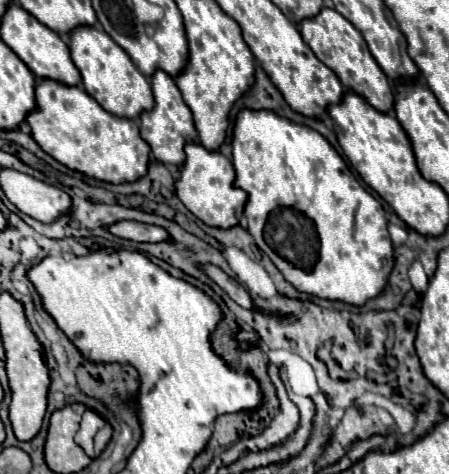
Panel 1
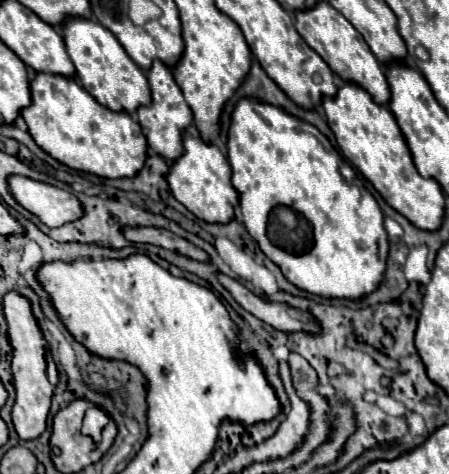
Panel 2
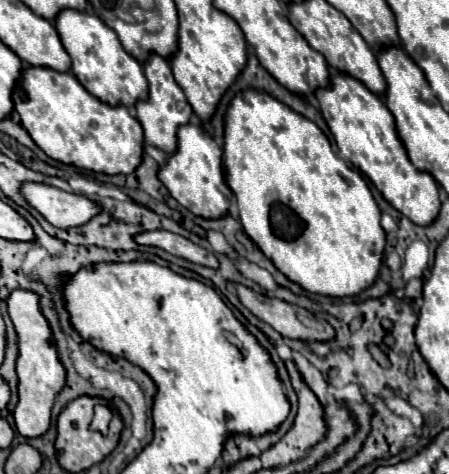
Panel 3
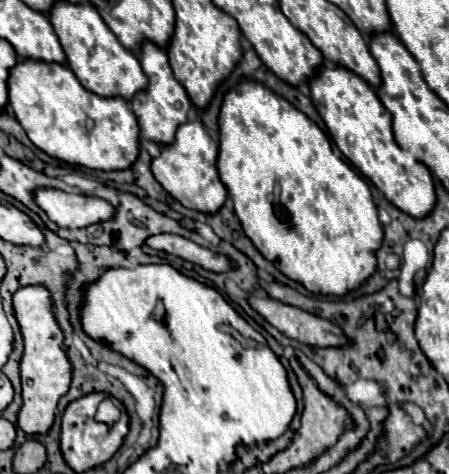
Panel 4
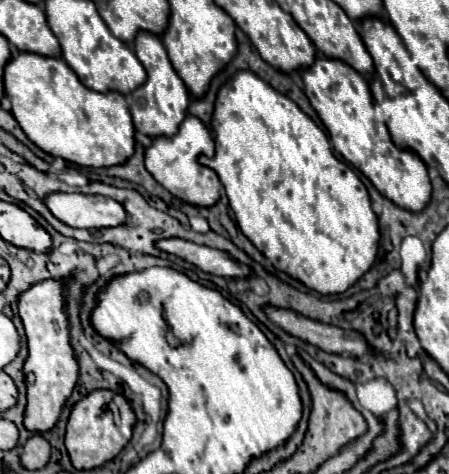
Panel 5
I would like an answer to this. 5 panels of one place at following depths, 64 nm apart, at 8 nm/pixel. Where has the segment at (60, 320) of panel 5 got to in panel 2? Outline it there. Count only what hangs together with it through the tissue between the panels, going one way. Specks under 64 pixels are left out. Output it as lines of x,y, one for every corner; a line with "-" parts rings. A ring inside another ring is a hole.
6,292
2,304
4,304
4,318
8,324
8,340
12,346
12,378
16,388
12,422
14,422
16,434
22,440
32,440
32,438
38,438
46,428
52,390
58,382
58,370
46,348
46,340
42,338
38,322
32,316
30,302
16,292

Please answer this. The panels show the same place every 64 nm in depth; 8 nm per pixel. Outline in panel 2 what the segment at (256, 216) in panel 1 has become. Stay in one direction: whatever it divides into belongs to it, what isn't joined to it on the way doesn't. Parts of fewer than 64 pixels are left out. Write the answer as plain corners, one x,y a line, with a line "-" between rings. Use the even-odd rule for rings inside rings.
244,98
232,114
228,162
232,166
232,186
240,192
244,226
260,250
282,270
288,282
322,298
358,300
378,290
390,250
384,214
356,172
340,158
318,128
302,124
282,108
256,104
254,100

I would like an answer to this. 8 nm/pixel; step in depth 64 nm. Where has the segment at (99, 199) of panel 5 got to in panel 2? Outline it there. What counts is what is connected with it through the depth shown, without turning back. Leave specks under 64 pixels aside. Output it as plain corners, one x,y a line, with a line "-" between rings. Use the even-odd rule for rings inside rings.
12,174
8,176
8,190
22,208
38,216
46,226
62,226
64,222
72,222
82,216
78,198
52,184

